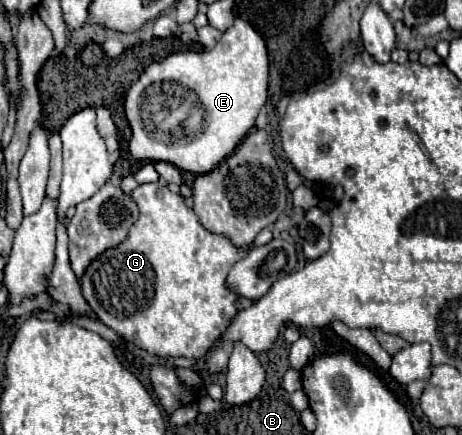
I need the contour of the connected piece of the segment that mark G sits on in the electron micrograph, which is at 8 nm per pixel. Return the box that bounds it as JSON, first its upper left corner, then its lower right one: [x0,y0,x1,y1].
[81,183,247,359]

